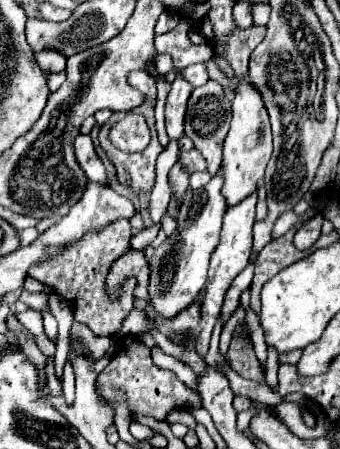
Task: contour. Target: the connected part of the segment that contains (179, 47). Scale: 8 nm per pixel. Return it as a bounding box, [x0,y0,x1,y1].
[154,18,214,70]

